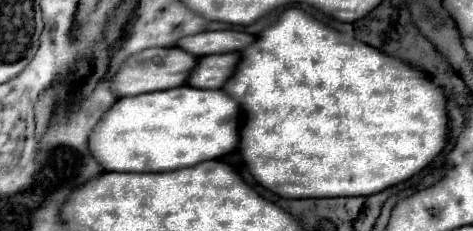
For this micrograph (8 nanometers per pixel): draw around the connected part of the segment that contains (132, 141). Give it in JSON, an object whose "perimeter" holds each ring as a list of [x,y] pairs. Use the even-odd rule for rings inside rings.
{"perimeter":[[[192,86],[148,92],[140,96],[120,98],[104,116],[104,122],[92,134],[92,154],[108,172],[166,172],[190,168],[200,162],[226,156],[240,144],[240,104],[224,94],[224,90],[200,90]]]}

